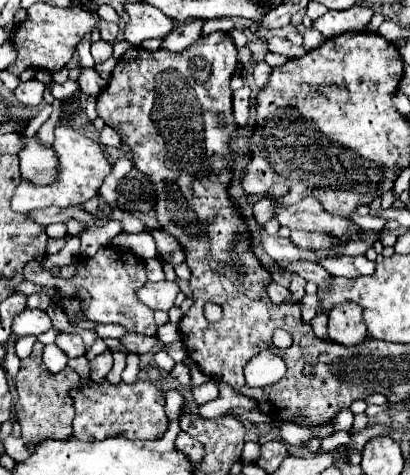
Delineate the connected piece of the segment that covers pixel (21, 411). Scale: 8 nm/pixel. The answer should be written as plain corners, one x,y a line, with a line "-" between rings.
36,342
34,348
32,348
32,354
24,360
20,360
20,372
16,376
16,394
18,394
18,400
16,400
16,420
18,424
22,426
22,440
28,448
34,448
38,442
42,440
68,440
72,436
72,420
74,420
74,398
70,398
70,390
78,390
78,384
80,384
80,378
78,374
72,370
72,368
66,368
58,374
50,372
44,362
42,362
42,348
44,344
42,342

